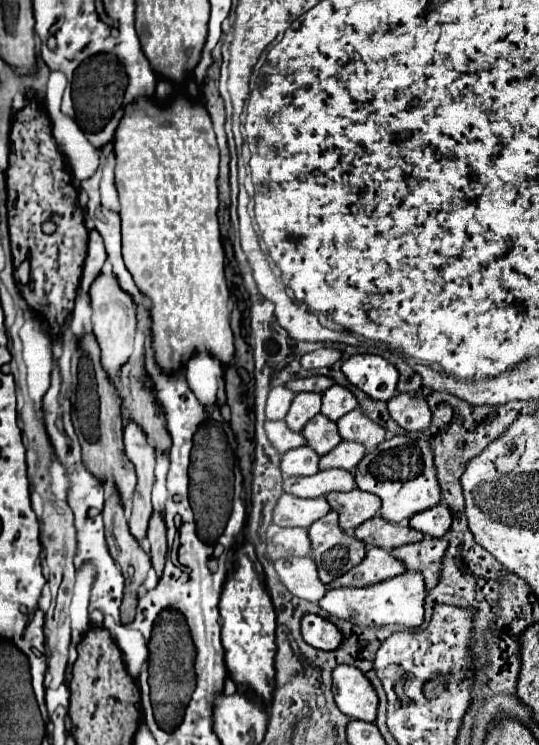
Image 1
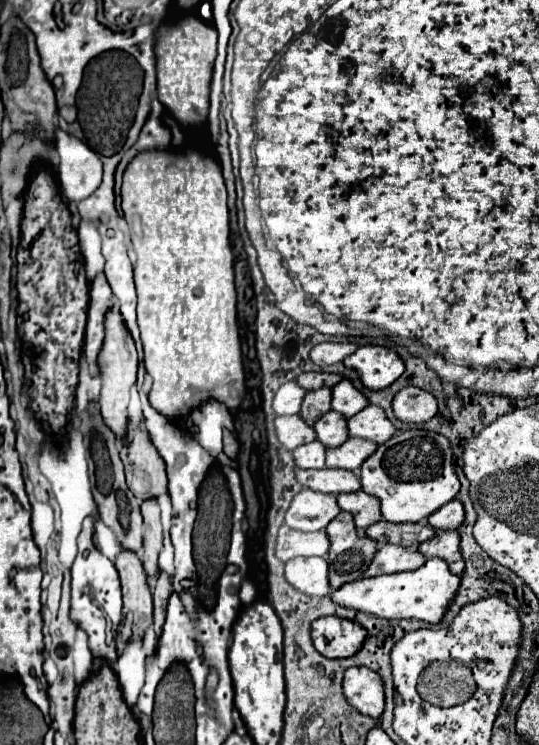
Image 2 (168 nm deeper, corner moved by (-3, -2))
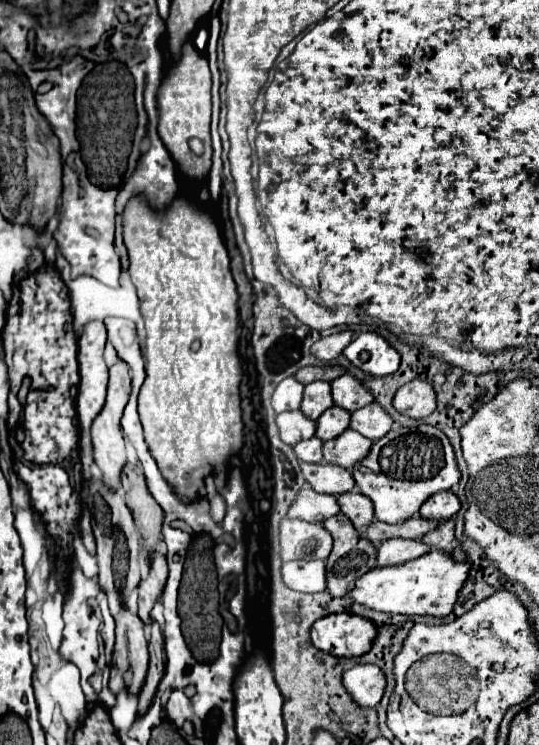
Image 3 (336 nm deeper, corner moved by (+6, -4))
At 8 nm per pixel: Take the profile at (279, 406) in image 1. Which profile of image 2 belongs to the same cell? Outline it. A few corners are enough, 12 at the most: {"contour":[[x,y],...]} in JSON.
{"contour":[[296,380],[282,384],[274,396],[274,412],[298,414],[306,390]]}

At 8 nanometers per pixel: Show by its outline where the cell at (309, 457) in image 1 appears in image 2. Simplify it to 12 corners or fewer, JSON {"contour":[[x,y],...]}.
{"contour":[[314,440],[294,450],[298,468],[324,468],[324,444]]}

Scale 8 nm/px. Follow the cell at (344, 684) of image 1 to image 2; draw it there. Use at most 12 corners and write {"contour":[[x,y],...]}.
{"contour":[[366,666],[348,668],[344,694],[358,712],[380,718],[384,682]]}

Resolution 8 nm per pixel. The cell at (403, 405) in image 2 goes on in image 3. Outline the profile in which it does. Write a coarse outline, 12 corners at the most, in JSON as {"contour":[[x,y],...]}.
{"contour":[[411,380],[393,398],[399,414],[425,418],[435,410],[435,392]]}

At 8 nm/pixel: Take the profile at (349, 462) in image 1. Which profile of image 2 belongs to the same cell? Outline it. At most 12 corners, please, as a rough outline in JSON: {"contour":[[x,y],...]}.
{"contour":[[348,438],[326,450],[328,468],[358,470],[378,446]]}

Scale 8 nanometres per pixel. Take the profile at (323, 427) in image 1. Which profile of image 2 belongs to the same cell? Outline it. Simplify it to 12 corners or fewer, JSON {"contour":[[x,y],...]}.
{"contour":[[326,412],[314,430],[326,448],[348,440],[346,418]]}

